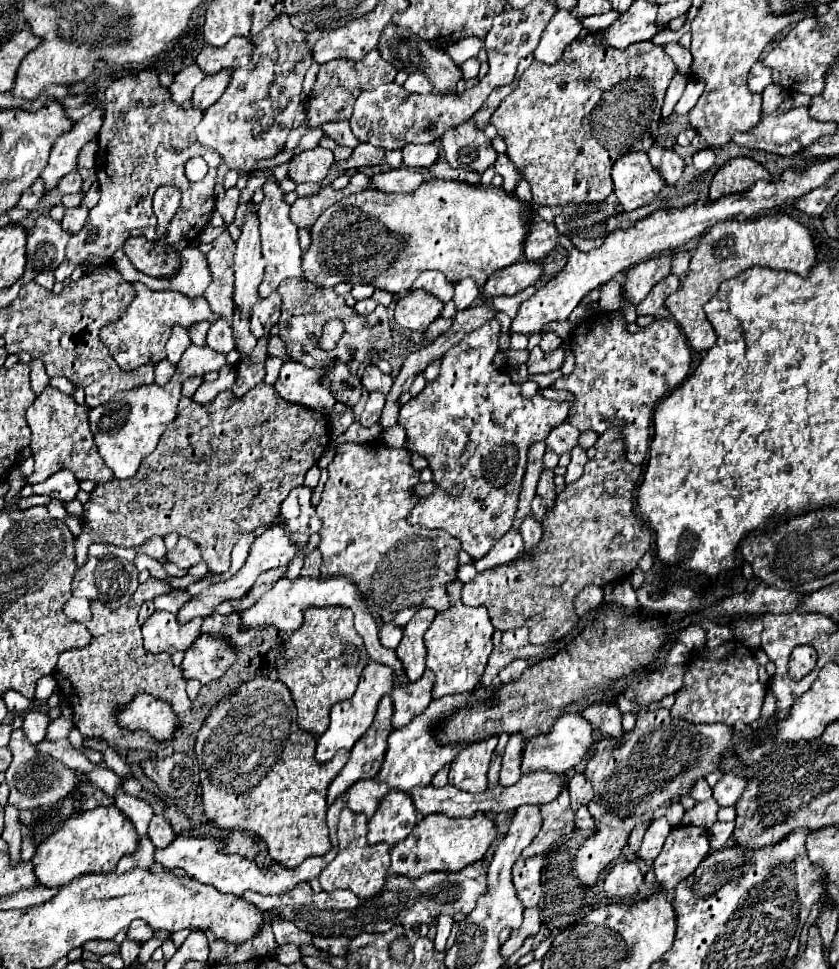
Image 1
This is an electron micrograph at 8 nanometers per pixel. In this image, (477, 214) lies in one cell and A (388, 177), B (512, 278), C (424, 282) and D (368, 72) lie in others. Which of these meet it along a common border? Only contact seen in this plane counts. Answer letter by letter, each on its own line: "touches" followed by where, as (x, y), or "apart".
A: touches (401, 192)
B: touches (497, 271)
C: touches (431, 269)
D: apart

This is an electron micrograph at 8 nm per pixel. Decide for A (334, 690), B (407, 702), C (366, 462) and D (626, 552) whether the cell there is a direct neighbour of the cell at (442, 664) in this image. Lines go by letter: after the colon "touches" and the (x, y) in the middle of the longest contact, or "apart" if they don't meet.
A: apart
B: touches (433, 682)
C: touches (447, 596)
D: touches (477, 606)

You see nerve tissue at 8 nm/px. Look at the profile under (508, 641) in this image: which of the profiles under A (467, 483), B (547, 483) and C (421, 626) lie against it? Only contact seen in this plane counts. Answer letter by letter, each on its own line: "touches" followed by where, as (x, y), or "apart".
A: apart
B: apart
C: apart

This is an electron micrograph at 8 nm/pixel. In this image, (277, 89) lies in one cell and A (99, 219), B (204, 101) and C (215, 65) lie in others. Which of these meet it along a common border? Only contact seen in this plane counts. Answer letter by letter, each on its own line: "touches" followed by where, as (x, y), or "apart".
A: touches (202, 143)
B: touches (223, 91)
C: touches (249, 56)

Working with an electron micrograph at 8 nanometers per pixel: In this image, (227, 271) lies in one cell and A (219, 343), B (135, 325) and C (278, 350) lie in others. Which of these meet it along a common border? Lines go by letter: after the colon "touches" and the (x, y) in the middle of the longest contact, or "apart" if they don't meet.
A: touches (224, 319)
B: touches (209, 307)
C: apart

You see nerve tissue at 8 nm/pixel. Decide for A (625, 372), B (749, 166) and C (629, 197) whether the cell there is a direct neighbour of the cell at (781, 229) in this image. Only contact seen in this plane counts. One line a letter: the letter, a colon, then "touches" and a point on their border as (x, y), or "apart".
A: touches (681, 331)
B: apart
C: apart

